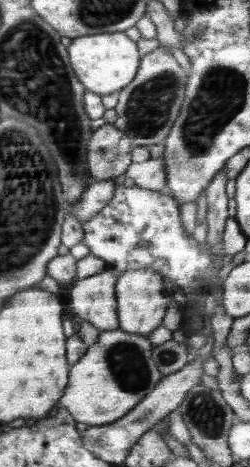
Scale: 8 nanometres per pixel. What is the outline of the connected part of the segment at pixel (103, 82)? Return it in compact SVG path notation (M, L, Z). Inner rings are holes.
M124 32L82 36L73 42L69 48L73 68L87 91L99 95L118 93L137 77L141 65L140 54L136 42L130 40Z

